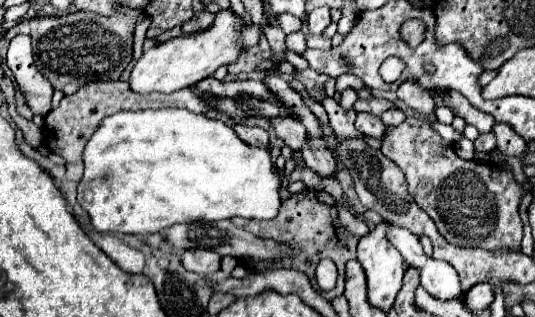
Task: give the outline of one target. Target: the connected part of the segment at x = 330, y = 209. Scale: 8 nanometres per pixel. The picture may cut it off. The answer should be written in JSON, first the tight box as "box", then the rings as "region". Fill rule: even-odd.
{"box":[232,188,358,300],"region":[[[308,188],[306,194],[292,194],[288,200],[282,200],[280,212],[274,220],[242,220],[242,218],[234,218],[232,220],[236,226],[246,228],[248,232],[252,232],[258,238],[272,238],[280,244],[288,244],[292,248],[292,258],[290,262],[282,262],[280,266],[284,268],[294,268],[304,272],[312,286],[326,298],[332,300],[340,294],[344,294],[344,266],[348,260],[356,258],[356,244],[358,244],[358,236],[350,234],[338,218],[338,210],[334,206],[328,206],[324,202],[318,200],[318,190],[316,188]],[[322,258],[330,258],[334,260],[336,268],[338,268],[338,282],[332,290],[324,292],[318,288],[316,278],[314,278],[314,270],[318,266],[318,262]]]}

